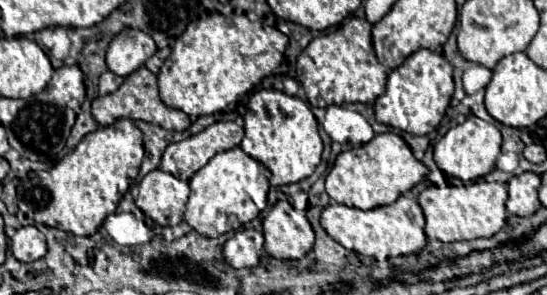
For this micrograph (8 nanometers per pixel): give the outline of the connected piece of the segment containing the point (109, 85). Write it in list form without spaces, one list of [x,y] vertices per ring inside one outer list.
[[[105,71],[101,77],[99,77],[99,95],[109,95],[113,91],[117,91],[117,87],[123,83],[121,77],[117,77],[115,73],[111,71]]]

